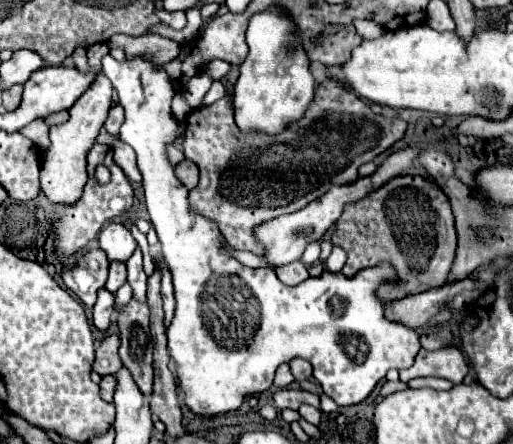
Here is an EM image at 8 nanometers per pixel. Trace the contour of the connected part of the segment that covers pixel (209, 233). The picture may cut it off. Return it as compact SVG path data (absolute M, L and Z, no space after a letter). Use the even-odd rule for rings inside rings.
M112 55L102 57L102 73L112 81L120 95L120 103L126 109L126 121L120 127L118 139L128 143L138 155L138 169L142 173L150 221L158 233L164 261L172 273L176 313L166 331L168 349L174 361L178 385L186 395L184 401L194 413L214 417L228 409L236 409L244 397L266 391L272 385L276 367L294 357L302 357L312 363L316 381L338 405L364 401L390 369L404 369L412 365L420 349L420 335L416 329L386 319L390 303L382 301L376 293L380 285L398 285L398 275L392 265L380 263L376 267L362 269L352 279L342 273L324 271L320 277L308 277L300 285L292 287L284 285L276 277L274 269L252 269L242 265L220 247L222 235L216 223L188 209L188 189L176 179L174 167L168 163L166 145L174 141L178 121L170 109L170 101L176 91L166 73L142 59L118 63Z

